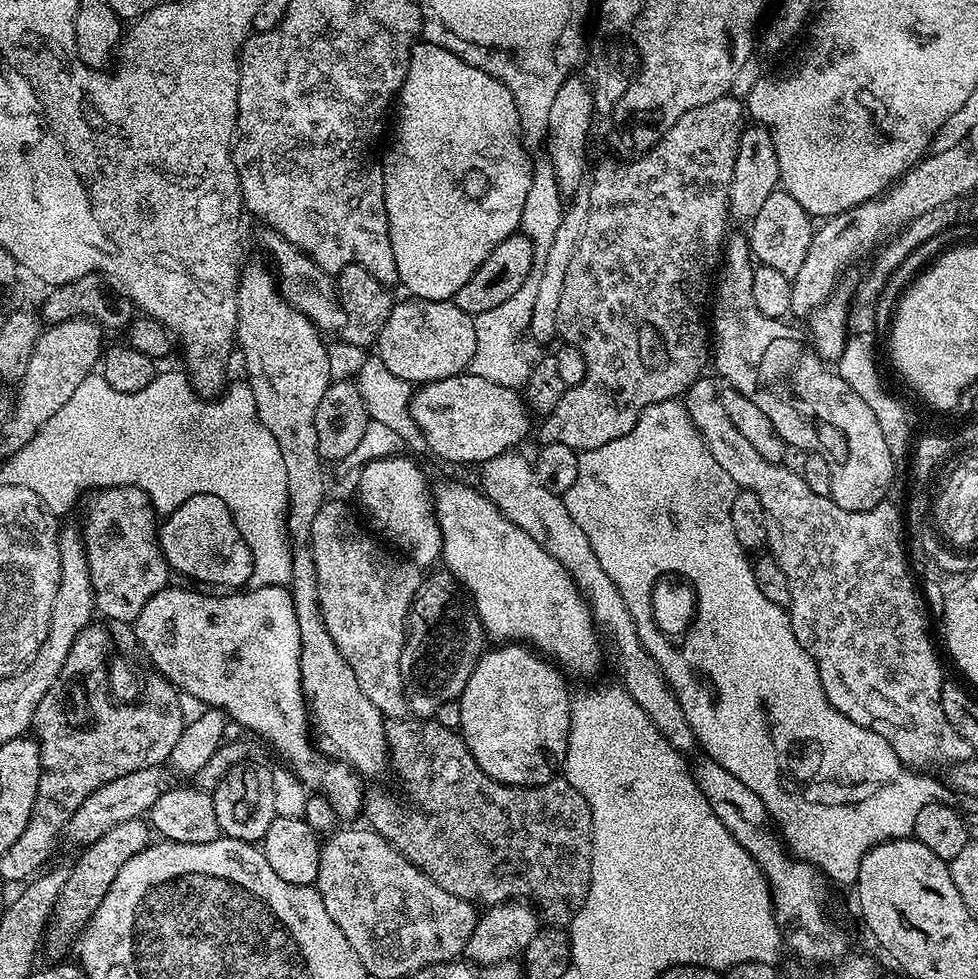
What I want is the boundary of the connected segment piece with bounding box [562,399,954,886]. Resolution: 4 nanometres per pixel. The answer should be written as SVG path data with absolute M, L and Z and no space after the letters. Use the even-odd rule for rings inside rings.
M679 399L646 406L646 410L642 410L630 434L606 446L598 446L589 452L579 453L579 458L578 478L574 478L574 486L570 486L570 490L562 497L566 510L570 510L574 522L578 522L578 526L582 527L582 532L586 534L594 548L598 562L622 594L623 601L626 602L627 609L630 610L635 622L642 646L652 655L654 662L660 667L660 672L667 678L668 685L675 692L690 726L700 724L700 728L704 728L704 704L708 704L708 688L704 688L704 684L700 684L700 680L692 676L692 670L704 672L704 680L716 680L716 688L720 688L724 696L744 696L744 700L752 704L752 712L736 712L736 716L748 716L748 724L732 724L732 728L720 728L720 712L716 712L716 748L706 749L707 755L711 757L715 752L724 752L724 748L720 748L720 732L732 732L732 744L736 744L736 748L732 748L732 760L728 760L726 770L730 770L734 778L742 778L742 782L746 782L746 786L750 786L750 790L754 790L754 794L762 798L764 809L768 811L774 824L776 820L775 827L786 841L791 855L807 860L809 864L819 865L829 881L837 880L840 884L855 885L858 870L862 866L862 858L868 851L874 846L885 844L887 840L902 840L911 837L914 830L914 818L918 818L918 810L922 810L922 806L951 801L953 799L951 796L954 796L953 789L943 783L940 785L932 776L923 776L920 773L923 771L913 770L901 760L893 741L888 741L883 736L885 735L883 731L875 732L874 729L867 728L867 726L872 727L867 723L851 720L828 701L820 681L818 666L812 660L810 653L798 642L798 638L794 638L789 613L781 605L770 602L770 598L766 598L766 594L758 590L758 582L754 582L749 557L744 557L747 556L746 550L741 547L734 535L730 510L738 486L734 478L730 478L730 474L726 474L726 470L718 466L718 462L714 460L714 454L710 454L706 442L700 436L700 431L694 426L687 407ZM740 756L744 756L744 760L748 760L748 756L752 756L752 760L772 760L772 764L740 764Z

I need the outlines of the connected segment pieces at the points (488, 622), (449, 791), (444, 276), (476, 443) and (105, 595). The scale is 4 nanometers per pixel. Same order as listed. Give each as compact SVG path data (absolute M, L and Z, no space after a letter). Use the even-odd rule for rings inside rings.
M448 480L445 484L435 485L434 491L430 496L430 503L434 509L436 524L440 527L440 537L442 538L442 564L447 571L460 583L461 588L465 589L471 599L472 607L476 609L476 613L480 618L480 624L484 628L484 635L492 642L519 642L525 646L531 646L535 651L543 654L551 663L559 666L565 673L573 672L576 676L588 676L600 664L600 644L601 637L598 635L598 627L593 619L592 610L588 605L588 601L583 592L577 588L575 582L572 581L572 575L562 567L550 553L534 540L526 532L517 526L514 522L507 519L500 513L500 508L484 495L483 491L471 488L468 484L455 484L454 481Z
M416 718L387 725L391 767L396 767L397 774L404 779L416 805L412 812L407 812L392 796L369 795L366 817L372 831L391 842L410 863L438 882L442 890L458 898L483 906L531 898L549 925L571 925L588 897L592 877L592 815L586 798L574 790L567 778L553 778L536 788L514 788L487 776L476 765L475 758L464 760L464 768L460 768L460 764L448 756L448 748L440 748L440 744L432 740L432 736L440 736L440 732L432 732L432 728L424 728L424 732L416 728ZM444 764L448 764L448 772L440 776Z
M417 42L412 47L410 62L406 70L406 78L398 93L398 104L401 104L400 117L396 120L396 137L392 140L392 149L388 157L383 157L384 165L384 193L386 194L386 214L388 215L388 229L390 230L390 242L394 250L394 262L398 262L398 274L400 284L408 287L413 297L418 300L452 300L458 290L478 266L506 238L517 235L520 219L522 218L522 206L526 206L526 194L530 194L530 182L532 181L533 161L528 160L529 149L524 143L524 137L520 135L520 119L518 118L518 106L512 97L512 91L500 80L499 75L483 72L475 68L471 59L459 56L440 44L424 44Z
M471 370L460 372L450 378L430 380L419 385L411 393L410 407L412 417L420 433L424 435L427 449L452 464L473 464L479 466L490 458L517 447L516 443L528 432L528 416L530 409L521 393L514 388L502 386L495 380L487 380L476 376Z
M118 484L113 488L97 488L91 494L93 496L88 500L88 509L84 512L82 535L88 555L92 590L96 594L96 608L99 613L101 611L106 617L116 622L130 624L142 612L146 602L170 584L168 580L170 569L164 557L164 551L160 548L158 513L152 504L152 499L137 484Z

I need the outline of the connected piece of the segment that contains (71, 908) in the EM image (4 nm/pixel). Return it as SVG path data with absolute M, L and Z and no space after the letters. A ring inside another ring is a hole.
M147 819L127 820L114 830L106 830L102 838L98 838L94 843L87 845L84 852L77 860L74 860L70 870L70 878L66 878L66 886L62 886L60 897L56 899L56 905L52 907L52 916L44 929L44 939L42 941L43 955L49 956L49 961L60 962L65 959L68 951L73 951L78 937L88 925L88 919L98 910L102 898L110 890L114 878L118 878L118 870L134 858L143 848L147 848L153 843L154 832Z

